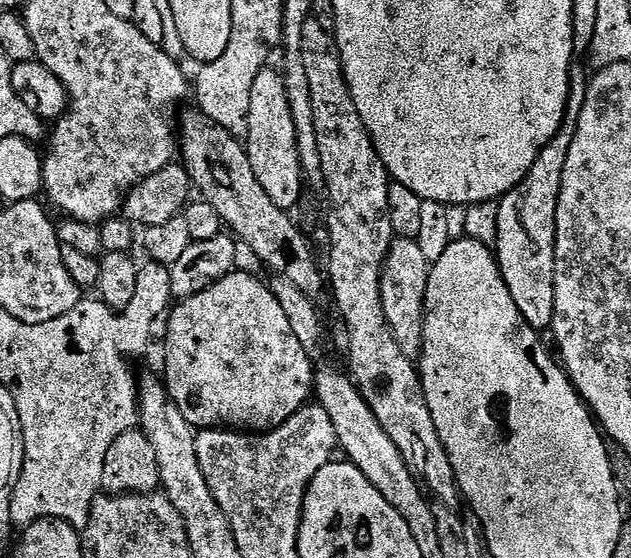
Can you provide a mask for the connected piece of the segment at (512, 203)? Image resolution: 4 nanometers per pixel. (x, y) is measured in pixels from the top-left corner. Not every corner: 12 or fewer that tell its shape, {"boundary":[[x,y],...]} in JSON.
{"boundary":[[563,129],[501,196],[495,253],[525,319],[557,313]]}

